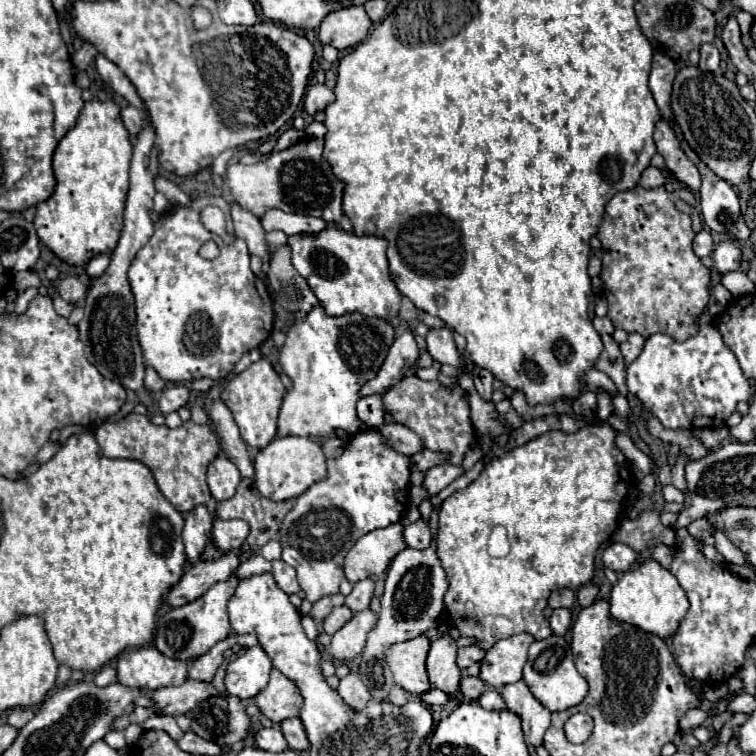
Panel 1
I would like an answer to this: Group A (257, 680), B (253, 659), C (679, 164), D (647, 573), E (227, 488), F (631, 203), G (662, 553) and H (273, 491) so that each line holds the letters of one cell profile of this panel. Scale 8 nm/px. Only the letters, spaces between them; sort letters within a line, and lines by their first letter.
A B
C
D
E
F
G
H

